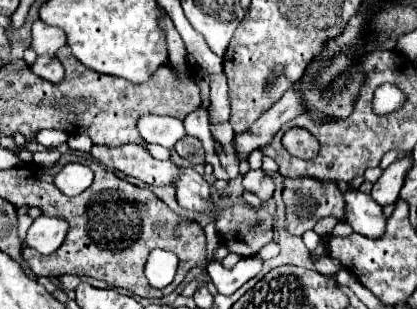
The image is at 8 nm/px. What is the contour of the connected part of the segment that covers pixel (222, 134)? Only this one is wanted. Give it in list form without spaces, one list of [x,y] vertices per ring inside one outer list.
[[[230,122],[224,124],[212,124],[212,136],[220,142],[220,144],[230,144],[234,138],[234,130],[230,126]]]

